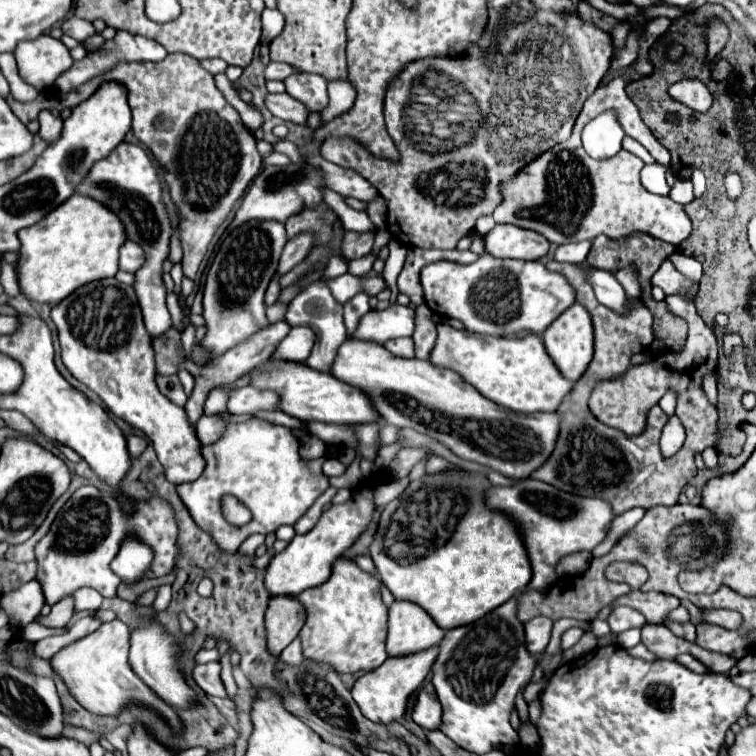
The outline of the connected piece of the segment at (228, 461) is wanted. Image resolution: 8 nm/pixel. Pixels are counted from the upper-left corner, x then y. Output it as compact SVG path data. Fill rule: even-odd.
M258 419L228 423L224 435L216 443L202 447L202 457L206 461L204 473L194 483L178 485L176 491L182 503L188 505L194 523L228 555L236 553L242 541L252 533L268 535L280 525L294 525L296 519L300 519L328 489L328 479L322 475L326 457L304 461L300 457L300 441L290 427ZM226 493L238 497L252 511L252 521L248 525L234 527L222 517L220 497Z

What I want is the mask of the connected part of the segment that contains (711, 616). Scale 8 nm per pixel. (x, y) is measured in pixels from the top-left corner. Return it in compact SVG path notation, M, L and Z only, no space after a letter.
M702 609L702 621L704 623L714 623L726 629L736 629L742 623L742 617L738 611L732 609Z

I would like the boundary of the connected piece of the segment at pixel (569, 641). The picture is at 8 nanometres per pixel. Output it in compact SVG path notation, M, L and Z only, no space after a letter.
M572 627L572 629L568 629L564 635L562 635L562 649L570 649L580 637L582 637L582 629L580 627Z

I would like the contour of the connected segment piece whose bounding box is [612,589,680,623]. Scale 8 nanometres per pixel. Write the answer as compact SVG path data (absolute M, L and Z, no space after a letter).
M632 589L628 595L622 595L612 603L612 607L618 607L618 605L626 605L640 611L650 623L660 623L672 609L680 605L680 601L674 595L644 593L640 589Z

